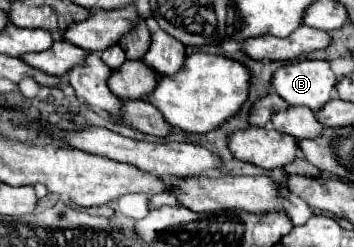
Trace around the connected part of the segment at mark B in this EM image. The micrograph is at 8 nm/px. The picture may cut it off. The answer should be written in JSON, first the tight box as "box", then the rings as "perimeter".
{"box":[271,59,337,111],"perimeter":[[[303,59],[281,65],[273,73],[271,85],[289,105],[303,105],[311,111],[319,111],[323,103],[333,97],[337,77],[327,61]]]}

